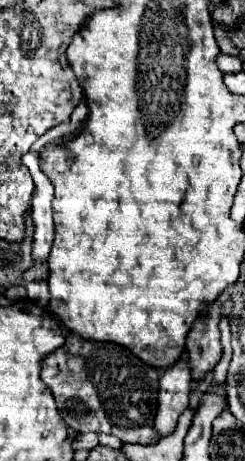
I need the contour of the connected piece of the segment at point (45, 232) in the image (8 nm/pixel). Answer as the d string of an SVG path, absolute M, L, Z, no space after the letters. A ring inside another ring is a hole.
M30 151L22 157L24 165L30 169L30 175L34 179L34 195L32 195L32 219L34 219L34 261L42 261L50 255L52 239L54 239L54 219L52 219L52 197L54 187L48 179L44 179L40 165L38 165L38 153Z

